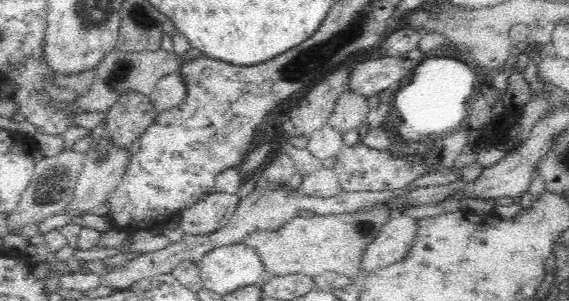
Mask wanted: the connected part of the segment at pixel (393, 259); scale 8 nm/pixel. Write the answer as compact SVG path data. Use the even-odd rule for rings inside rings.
M404 214L391 217L363 252L362 271L371 273L404 260L417 236L417 219Z

